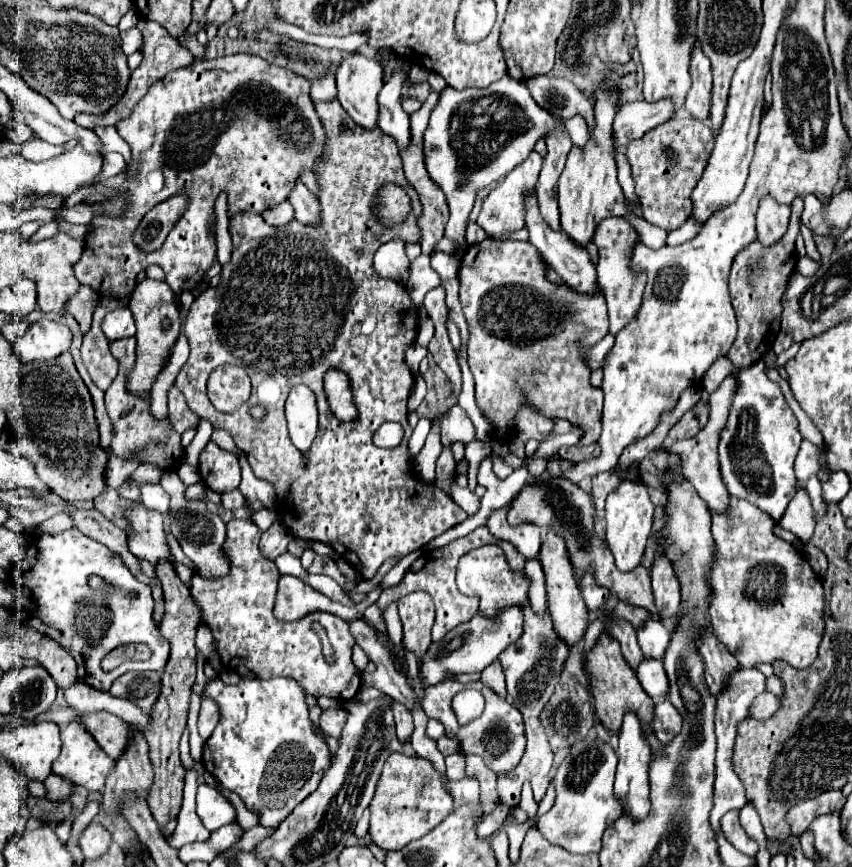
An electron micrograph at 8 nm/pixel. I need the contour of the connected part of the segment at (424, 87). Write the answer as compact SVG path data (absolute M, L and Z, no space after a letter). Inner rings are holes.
M406 81L404 89L402 89L402 95L414 95L420 103L424 103L426 97L430 95L430 85L428 83L420 83L416 87L410 87L410 81Z

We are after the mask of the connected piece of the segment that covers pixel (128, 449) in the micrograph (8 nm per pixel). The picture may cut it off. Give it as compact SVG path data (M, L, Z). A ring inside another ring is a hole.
M128 337L128 339L120 339L120 341L112 341L110 343L110 351L112 355L120 361L120 369L116 379L112 381L112 385L106 391L106 409L114 427L114 439L112 439L112 451L120 457L120 459L128 459L128 461L138 461L140 465L154 465L160 471L172 471L174 467L178 467L184 457L184 447L182 447L182 439L180 433L174 431L170 419L162 419L158 421L152 413L150 413L150 403L152 397L136 397L126 389L128 377L136 365L136 339Z

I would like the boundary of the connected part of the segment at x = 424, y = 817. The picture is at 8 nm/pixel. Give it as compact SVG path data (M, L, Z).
M392 753L386 759L382 777L376 785L376 795L370 803L370 837L384 851L398 851L410 841L424 837L454 809L454 799L446 791L444 777L428 759Z

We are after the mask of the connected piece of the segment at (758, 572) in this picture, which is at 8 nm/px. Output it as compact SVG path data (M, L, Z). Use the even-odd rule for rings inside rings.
M732 497L732 509L726 513L726 515L718 515L718 513L712 513L712 535L716 539L716 545L718 545L718 553L720 557L716 559L716 565L712 567L712 609L710 609L710 621L712 621L712 629L714 629L714 635L720 639L720 643L724 643L724 647L740 661L742 667L746 669L754 669L758 663L774 663L776 659L782 659L786 663L790 663L792 667L798 667L798 669L804 669L808 667L816 657L818 657L818 645L822 641L822 635L824 635L824 589L822 589L822 581L816 579L814 571L810 569L810 565L802 563L802 557L796 557L798 551L792 543L788 541L782 541L780 537L774 535L774 527L776 527L776 521L772 521L772 517L768 517L768 513L760 511L758 507L750 505L748 501L744 499L734 499Z

